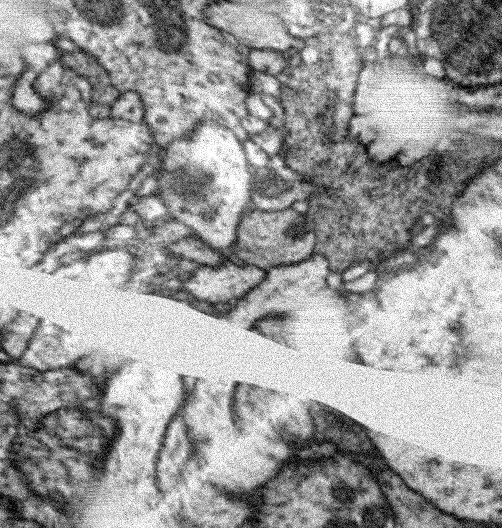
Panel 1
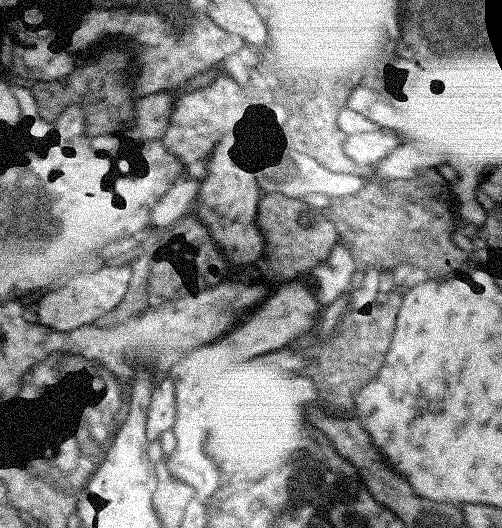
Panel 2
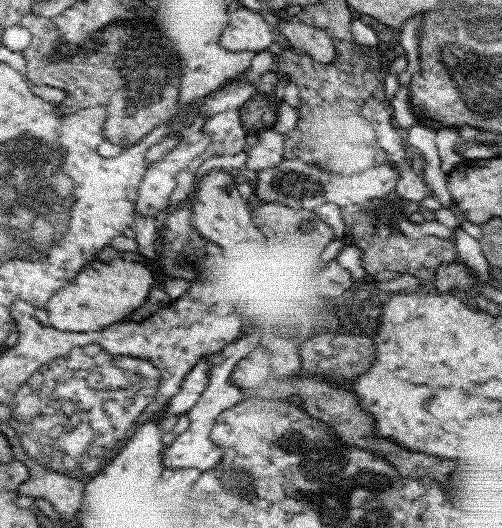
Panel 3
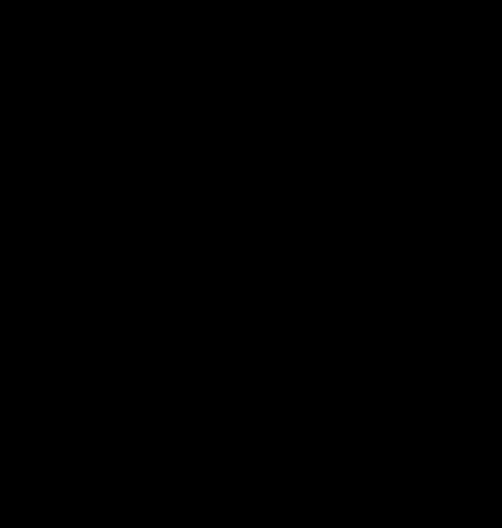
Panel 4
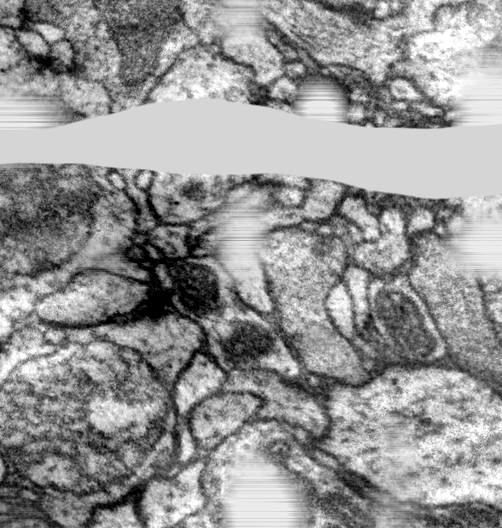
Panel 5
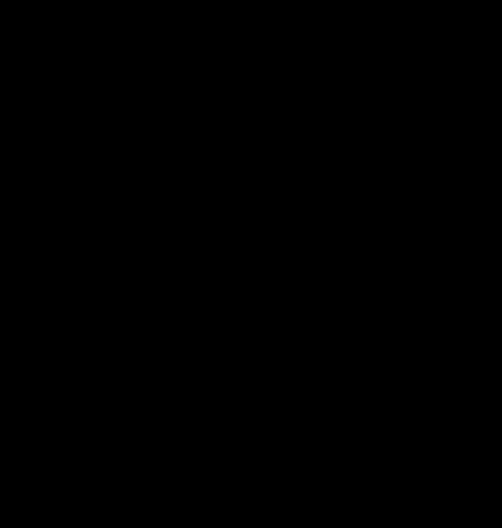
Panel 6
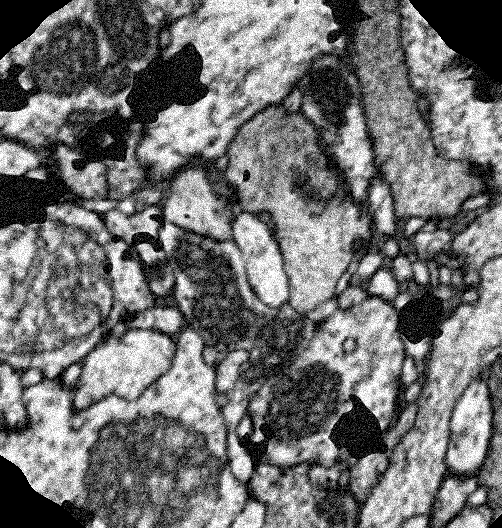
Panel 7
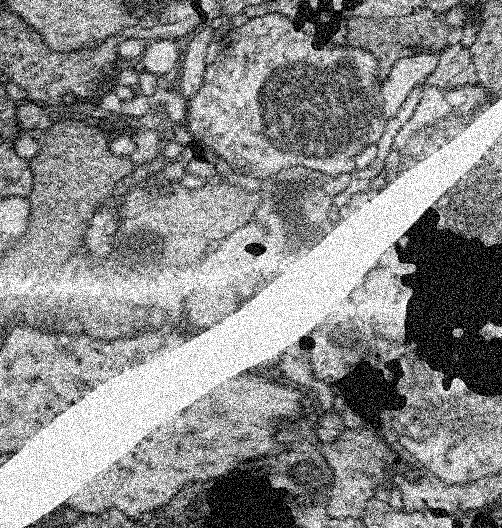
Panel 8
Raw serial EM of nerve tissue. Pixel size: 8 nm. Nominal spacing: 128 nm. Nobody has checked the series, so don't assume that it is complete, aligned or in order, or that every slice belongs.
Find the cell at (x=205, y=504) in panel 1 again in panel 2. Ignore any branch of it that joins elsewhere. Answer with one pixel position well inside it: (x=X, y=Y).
(x=171, y=498)

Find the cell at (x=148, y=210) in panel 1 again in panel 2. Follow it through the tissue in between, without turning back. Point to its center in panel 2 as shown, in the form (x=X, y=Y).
(x=170, y=210)

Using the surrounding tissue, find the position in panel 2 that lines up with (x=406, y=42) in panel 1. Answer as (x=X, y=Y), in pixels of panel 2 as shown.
(x=390, y=48)

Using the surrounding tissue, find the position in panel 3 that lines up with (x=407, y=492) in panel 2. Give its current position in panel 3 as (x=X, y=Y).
(x=440, y=462)

